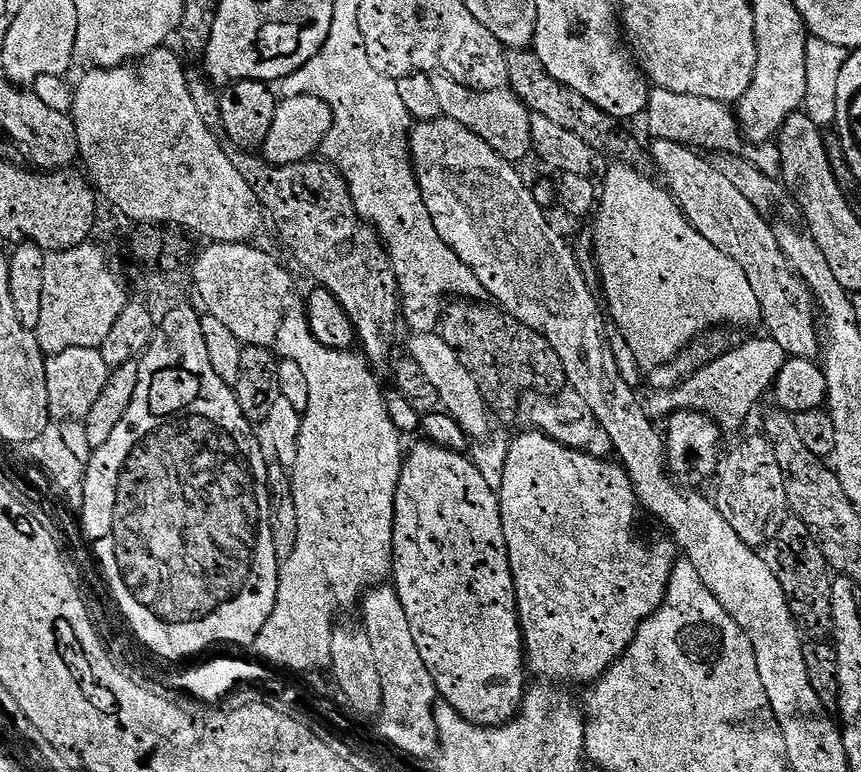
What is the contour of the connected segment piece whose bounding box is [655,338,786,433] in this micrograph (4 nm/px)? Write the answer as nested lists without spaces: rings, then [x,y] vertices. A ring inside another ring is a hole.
[[[763,338],[763,340],[748,340],[745,344],[740,344],[737,348],[732,348],[729,350],[721,351],[720,355],[716,357],[715,360],[712,360],[709,364],[704,364],[701,368],[693,372],[691,376],[687,376],[686,379],[681,380],[679,384],[676,385],[675,388],[666,388],[655,393],[656,395],[656,404],[660,408],[665,408],[665,413],[671,414],[674,412],[679,412],[681,410],[687,410],[689,412],[702,412],[705,416],[709,416],[711,420],[716,421],[717,424],[720,425],[721,429],[725,433],[728,432],[736,432],[740,427],[743,426],[744,423],[748,420],[748,415],[751,414],[752,411],[756,408],[756,403],[759,402],[760,399],[763,398],[764,395],[769,395],[770,389],[775,385],[776,379],[778,378],[778,374],[782,370],[782,366],[784,365],[784,361],[786,359],[785,352],[782,350],[781,346],[778,346],[777,342],[774,342],[772,339]]]

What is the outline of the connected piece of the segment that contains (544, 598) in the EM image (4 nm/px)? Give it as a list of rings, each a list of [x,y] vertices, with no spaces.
[[[524,430],[517,440],[513,439],[508,445],[506,454],[506,470],[502,474],[502,490],[500,497],[500,517],[502,518],[502,530],[506,534],[506,550],[510,558],[510,570],[514,578],[514,590],[516,591],[516,609],[520,615],[520,633],[524,636],[524,654],[526,668],[529,673],[536,676],[553,676],[556,680],[565,680],[568,684],[588,684],[600,679],[606,669],[609,668],[619,656],[630,646],[635,638],[636,631],[642,626],[642,622],[650,619],[662,606],[666,598],[666,590],[670,582],[670,574],[674,570],[678,559],[678,549],[671,539],[663,538],[649,550],[642,541],[636,537],[636,512],[638,513],[638,501],[636,491],[628,472],[619,463],[611,464],[608,460],[599,460],[588,450],[568,448],[557,440],[545,436],[543,432]]]

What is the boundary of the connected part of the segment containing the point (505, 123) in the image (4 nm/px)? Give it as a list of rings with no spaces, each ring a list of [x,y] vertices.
[[[443,74],[431,77],[432,96],[447,119],[466,126],[478,138],[485,140],[498,155],[509,162],[524,160],[533,151],[532,118],[533,113],[520,101],[519,96],[511,90],[499,88],[493,92],[475,92],[472,88],[462,86],[454,78]]]

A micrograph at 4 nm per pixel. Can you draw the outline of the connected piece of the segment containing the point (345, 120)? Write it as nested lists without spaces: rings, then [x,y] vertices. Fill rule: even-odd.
[[[302,66],[297,72],[290,74],[282,81],[282,88],[284,88],[283,95],[285,97],[313,96],[314,98],[322,98],[322,102],[328,104],[328,108],[332,112],[332,128],[326,134],[326,138],[322,145],[323,159],[331,164],[337,172],[343,174],[345,182],[348,183],[348,189],[350,190],[352,201],[358,210],[358,214],[375,228],[376,232],[380,235],[381,240],[383,240],[385,246],[388,248],[388,253],[390,254],[392,265],[394,266],[396,281],[400,287],[403,323],[405,325],[408,323],[409,326],[412,327],[411,331],[413,333],[430,332],[439,325],[442,319],[442,313],[446,307],[446,301],[449,298],[467,298],[479,301],[481,297],[485,295],[485,290],[478,282],[474,270],[470,270],[470,266],[466,266],[466,262],[462,262],[462,258],[458,258],[458,254],[454,254],[454,250],[450,250],[450,246],[446,246],[446,242],[442,242],[438,230],[434,230],[432,215],[430,215],[426,210],[426,202],[422,196],[420,183],[416,181],[416,170],[412,159],[410,133],[414,127],[414,119],[412,120],[411,114],[408,113],[408,104],[404,101],[404,96],[400,93],[400,88],[396,84],[399,83],[397,83],[393,77],[382,74],[378,70],[374,70],[374,66],[369,66],[368,68],[307,68],[307,66]]]

